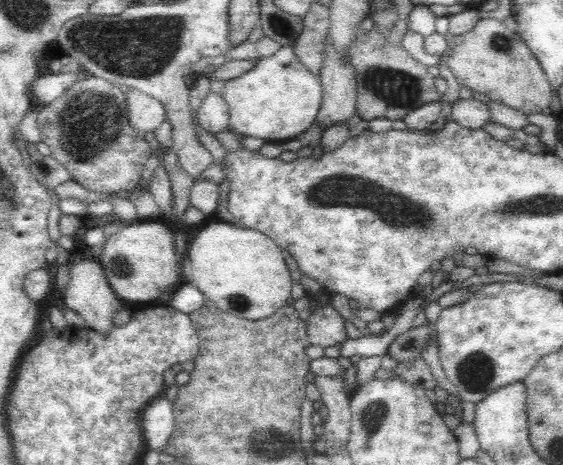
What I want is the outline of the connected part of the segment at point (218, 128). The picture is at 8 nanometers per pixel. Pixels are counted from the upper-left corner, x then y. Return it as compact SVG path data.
M209 90L196 111L196 117L200 127L215 136L223 130L229 131L229 106L221 93Z

